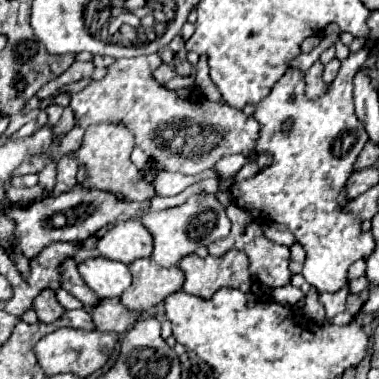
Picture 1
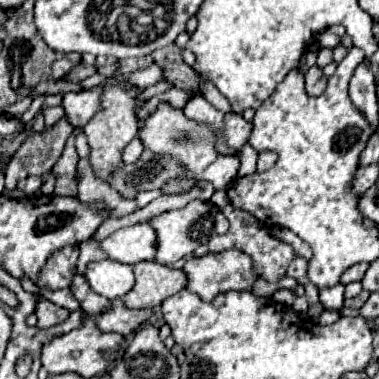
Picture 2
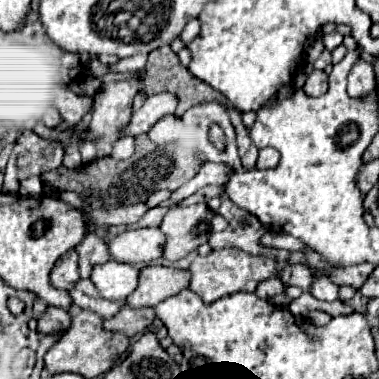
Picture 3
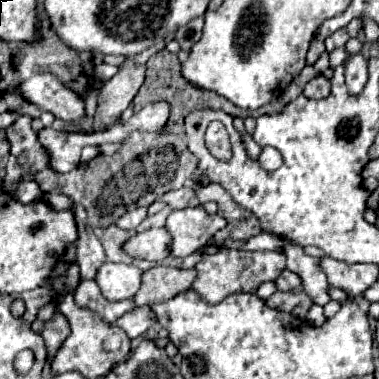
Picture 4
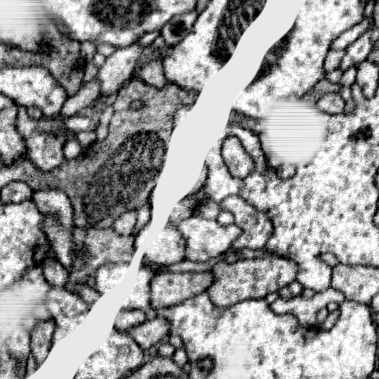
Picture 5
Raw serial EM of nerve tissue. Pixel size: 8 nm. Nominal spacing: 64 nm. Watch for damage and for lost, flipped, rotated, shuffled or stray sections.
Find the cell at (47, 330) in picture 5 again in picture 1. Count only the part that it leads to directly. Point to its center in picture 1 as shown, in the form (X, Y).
(49, 310)

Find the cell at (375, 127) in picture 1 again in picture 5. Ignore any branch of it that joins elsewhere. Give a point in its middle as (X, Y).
(368, 75)

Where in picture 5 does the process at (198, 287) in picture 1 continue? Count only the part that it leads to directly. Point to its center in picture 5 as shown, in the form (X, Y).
(246, 280)

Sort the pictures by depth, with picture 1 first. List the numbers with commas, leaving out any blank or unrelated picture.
1, 2, 3, 4, 5

